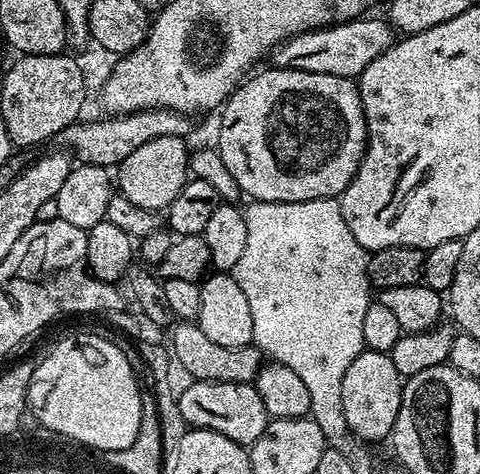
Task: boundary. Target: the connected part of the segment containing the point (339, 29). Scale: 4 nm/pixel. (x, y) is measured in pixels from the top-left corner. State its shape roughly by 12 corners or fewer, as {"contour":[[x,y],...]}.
{"contour":[[385,17],[286,38],[280,70],[357,79],[396,41]]}

